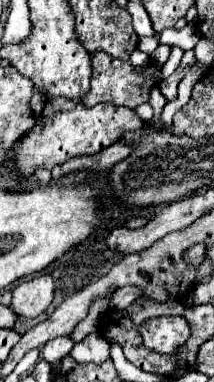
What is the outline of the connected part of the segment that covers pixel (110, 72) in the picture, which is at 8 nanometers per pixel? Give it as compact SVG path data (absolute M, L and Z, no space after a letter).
M96 51L92 55L92 69L94 69L94 73L92 73L92 81L90 81L90 91L82 97L82 103L86 107L92 107L96 103L112 103L112 105L124 105L124 107L134 109L136 105L148 101L150 89L160 81L160 73L158 73L156 65L150 63L142 69L136 69L128 61L112 59L100 51Z

